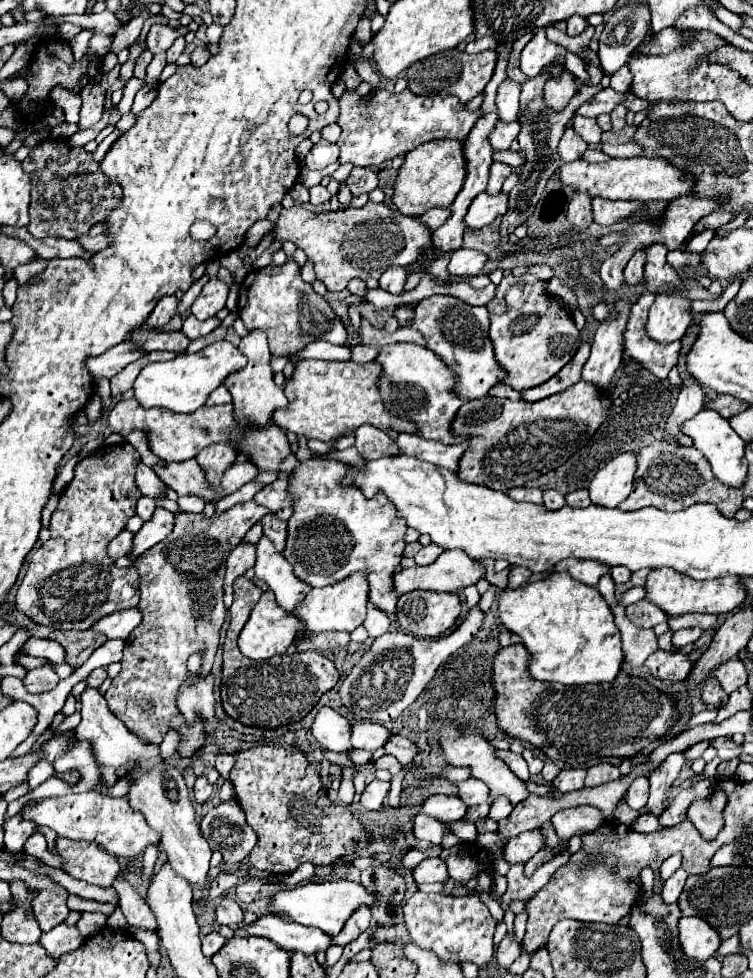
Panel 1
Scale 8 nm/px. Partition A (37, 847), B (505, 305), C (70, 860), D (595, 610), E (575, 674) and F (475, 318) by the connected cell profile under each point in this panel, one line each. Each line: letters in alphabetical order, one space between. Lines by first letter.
A
B
C
D E
F

